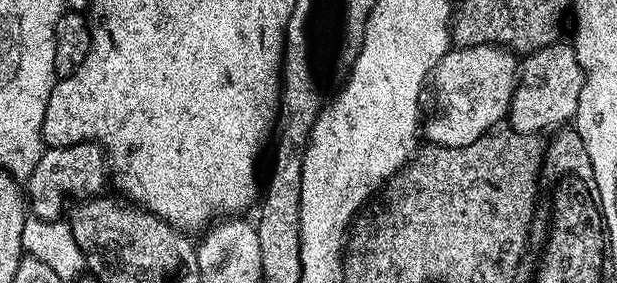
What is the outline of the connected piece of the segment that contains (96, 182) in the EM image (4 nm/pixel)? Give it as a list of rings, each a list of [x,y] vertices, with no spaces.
[[[87,142],[69,144],[63,148],[47,147],[40,162],[36,162],[36,170],[32,170],[24,191],[28,197],[29,211],[33,215],[40,219],[56,220],[67,211],[71,201],[89,200],[91,196],[99,195],[105,189],[102,188],[105,184],[108,184],[106,154],[102,151],[101,144]]]

